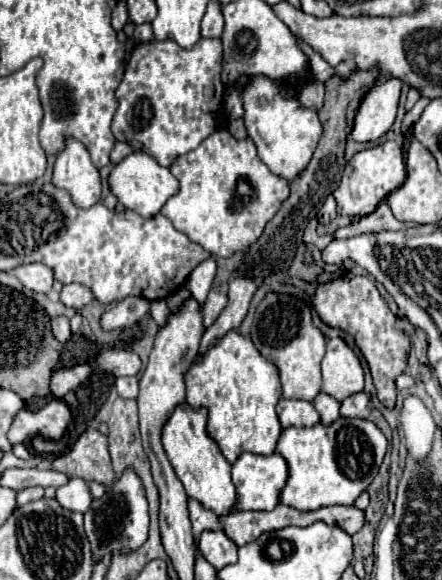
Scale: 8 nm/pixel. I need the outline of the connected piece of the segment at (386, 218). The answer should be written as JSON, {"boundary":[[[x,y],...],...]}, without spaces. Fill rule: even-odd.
{"boundary":[[[382,202],[372,214],[368,216],[362,216],[358,220],[354,220],[352,224],[344,226],[344,228],[338,228],[334,232],[334,238],[352,238],[352,236],[360,236],[360,234],[366,234],[366,232],[380,232],[380,230],[406,230],[406,228],[416,228],[420,224],[416,222],[402,222],[398,220],[392,210],[388,208],[386,202]]]}

